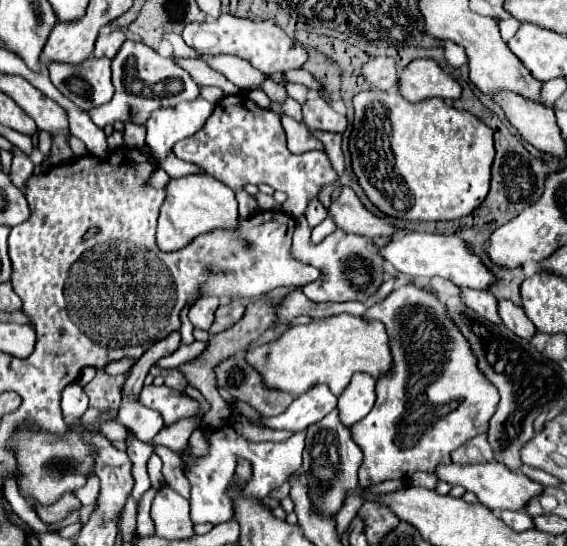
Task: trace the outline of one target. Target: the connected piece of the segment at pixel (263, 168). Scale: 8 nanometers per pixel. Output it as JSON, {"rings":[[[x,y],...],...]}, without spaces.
{"rings":[[[243,95],[223,97],[223,101],[215,105],[215,111],[207,119],[205,127],[179,141],[173,147],[173,155],[187,163],[199,165],[207,175],[213,175],[231,189],[241,189],[247,183],[265,183],[287,193],[283,211],[293,217],[303,215],[307,201],[317,197],[323,185],[339,181],[339,175],[333,171],[323,151],[307,151],[301,155],[291,153],[287,149],[285,131],[279,117],[269,109],[261,109]]]}

